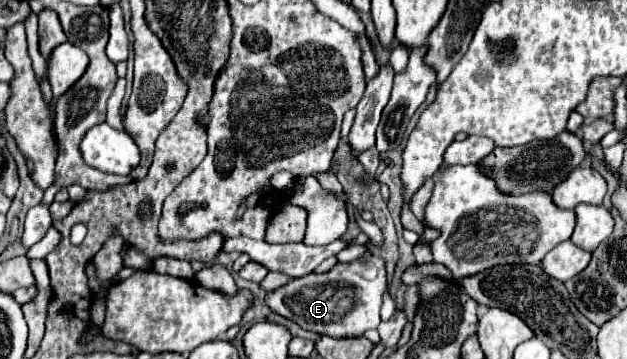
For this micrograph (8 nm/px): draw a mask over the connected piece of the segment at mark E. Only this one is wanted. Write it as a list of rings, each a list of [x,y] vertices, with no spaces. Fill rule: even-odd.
[[[366,252],[360,260],[348,264],[336,264],[328,272],[310,272],[302,278],[290,280],[282,288],[270,292],[266,296],[266,304],[280,316],[294,320],[300,328],[342,338],[342,336],[362,336],[370,328],[378,328],[380,324],[380,306],[382,296],[388,288],[386,264],[380,256]],[[346,286],[354,286],[354,302],[352,308],[344,314],[344,298]]]

